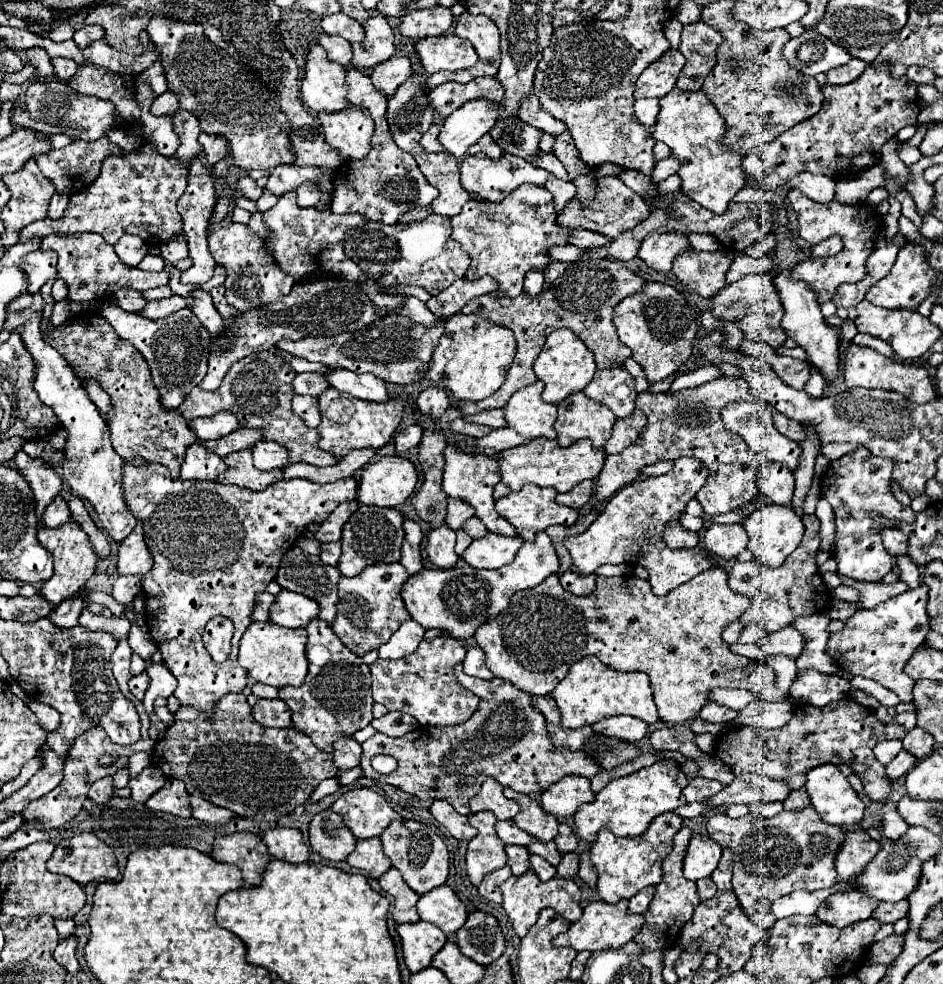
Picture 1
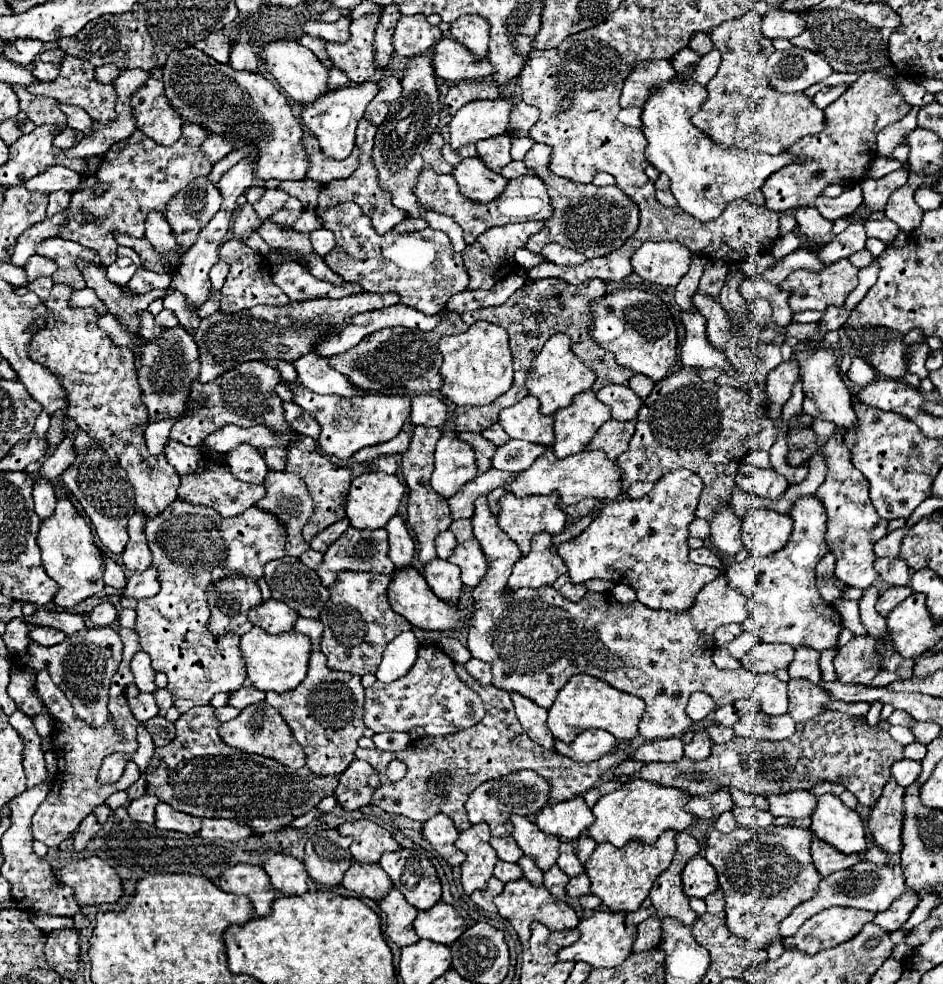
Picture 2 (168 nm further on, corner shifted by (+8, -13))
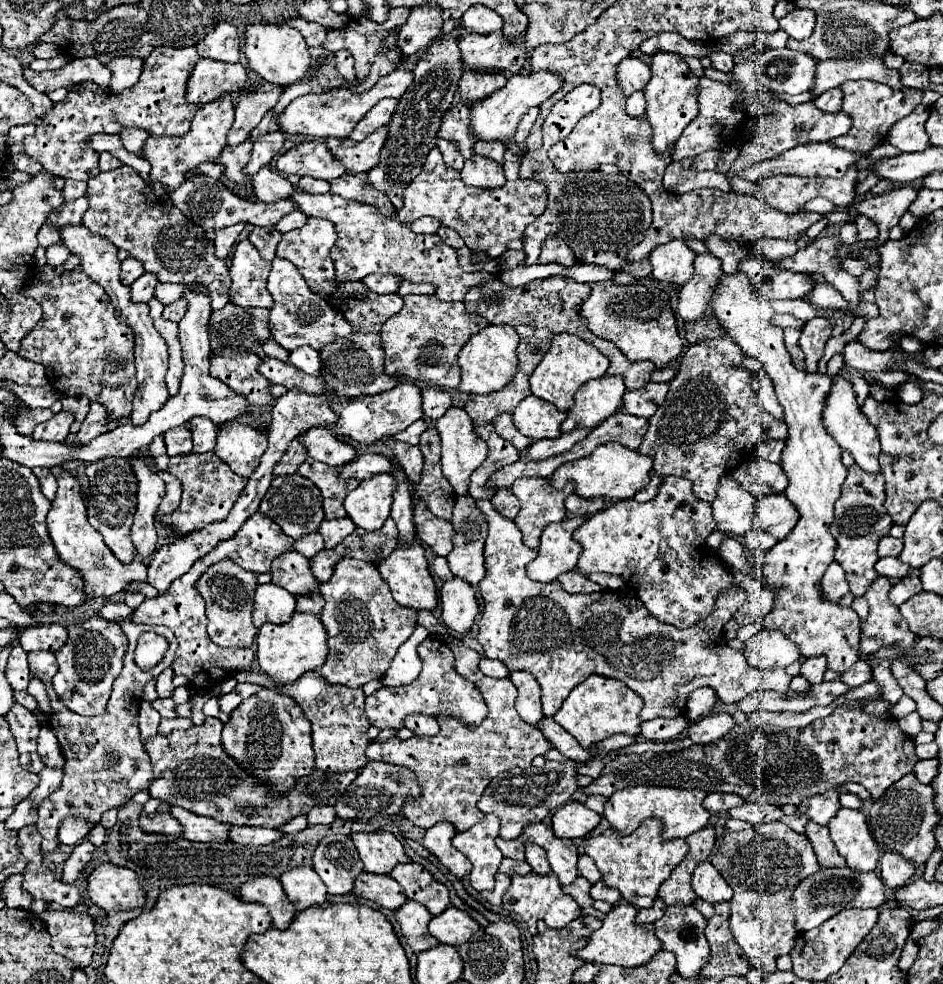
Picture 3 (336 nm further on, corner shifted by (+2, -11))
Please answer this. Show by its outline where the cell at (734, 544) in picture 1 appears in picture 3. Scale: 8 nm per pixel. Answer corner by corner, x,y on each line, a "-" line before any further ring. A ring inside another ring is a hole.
731,476
721,478
717,488
717,498
713,500
713,518
717,520
717,528
731,534
731,536
743,536
751,526
755,518
755,498

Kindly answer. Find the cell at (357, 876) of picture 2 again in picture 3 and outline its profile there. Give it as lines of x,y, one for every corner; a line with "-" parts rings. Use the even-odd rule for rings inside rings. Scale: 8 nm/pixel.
367,872
359,874
353,894
365,900
371,900
387,910
397,910
407,902
405,892
401,890
401,886
397,886
397,882
391,876
379,876
379,874
367,874

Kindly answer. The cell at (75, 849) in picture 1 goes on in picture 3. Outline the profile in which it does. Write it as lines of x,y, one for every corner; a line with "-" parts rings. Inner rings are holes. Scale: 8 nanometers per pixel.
101,864
89,876
89,896
93,904
107,912
121,912
145,906
145,890
133,870
115,864

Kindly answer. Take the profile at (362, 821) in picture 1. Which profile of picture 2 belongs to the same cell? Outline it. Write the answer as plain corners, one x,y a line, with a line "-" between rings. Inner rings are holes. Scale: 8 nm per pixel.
361,818
361,820
353,820
353,822
345,822
337,828
343,836
353,836
353,844
351,844
351,854
355,860
359,862
371,862
375,864
383,852
387,850
399,850
401,846
397,844
397,840
391,836
391,832
387,832
385,828
377,826
375,822

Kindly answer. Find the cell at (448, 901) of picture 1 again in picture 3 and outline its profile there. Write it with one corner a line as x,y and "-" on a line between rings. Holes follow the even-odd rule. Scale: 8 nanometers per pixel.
449,906
443,914
435,916
429,922
429,934
449,946
461,946
477,930
479,930
479,924
467,912
453,906

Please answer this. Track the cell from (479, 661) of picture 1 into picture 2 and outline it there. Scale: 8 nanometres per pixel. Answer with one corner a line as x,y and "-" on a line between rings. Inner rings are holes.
471,658
469,662
465,662
465,670
471,674
471,678
475,678
479,684
487,686
491,684
491,666
487,662
481,662
481,660
475,660

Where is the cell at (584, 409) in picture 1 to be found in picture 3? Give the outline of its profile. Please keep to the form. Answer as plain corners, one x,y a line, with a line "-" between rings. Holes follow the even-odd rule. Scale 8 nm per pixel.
601,376
599,380
589,380
577,390
575,406
567,412
561,430
571,432
577,426
597,426
623,404
623,394
623,378

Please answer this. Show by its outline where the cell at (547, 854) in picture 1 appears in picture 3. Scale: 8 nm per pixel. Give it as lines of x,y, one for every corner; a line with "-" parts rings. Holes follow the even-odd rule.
579,876
573,884
563,886
565,894
569,894
581,908
593,906
593,898
591,898
591,894
589,894
589,888
591,888
591,884
589,884
585,878
581,878
581,876

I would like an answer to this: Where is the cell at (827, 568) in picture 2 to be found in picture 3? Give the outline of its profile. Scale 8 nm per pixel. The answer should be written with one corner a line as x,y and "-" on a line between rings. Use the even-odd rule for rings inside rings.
831,562
827,572
823,574
823,592
831,598
831,600
839,600
843,594
849,592
847,580
845,580
845,572
837,562

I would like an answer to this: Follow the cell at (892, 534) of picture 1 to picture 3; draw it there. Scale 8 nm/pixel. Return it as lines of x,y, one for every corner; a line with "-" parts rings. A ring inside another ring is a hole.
883,536
883,538
879,540
879,556
881,556
881,558
883,558
883,556
899,556
901,550
903,550
901,540
897,540
897,538
893,538
893,536

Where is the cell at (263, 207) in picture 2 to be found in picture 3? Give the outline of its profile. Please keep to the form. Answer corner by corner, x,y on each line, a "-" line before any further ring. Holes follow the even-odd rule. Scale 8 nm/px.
263,166
257,174
249,176
249,180
251,180
253,188
255,188
257,198
261,202
265,202
265,204
289,198
289,194
293,192
293,184
285,176
281,176
273,168
269,168
269,166

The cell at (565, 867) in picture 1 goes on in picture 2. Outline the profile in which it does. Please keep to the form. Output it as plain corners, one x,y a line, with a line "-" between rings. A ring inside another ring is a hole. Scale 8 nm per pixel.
579,874
575,878
569,878
569,884
565,888
567,896
583,896
583,894
589,894
589,878
587,874

